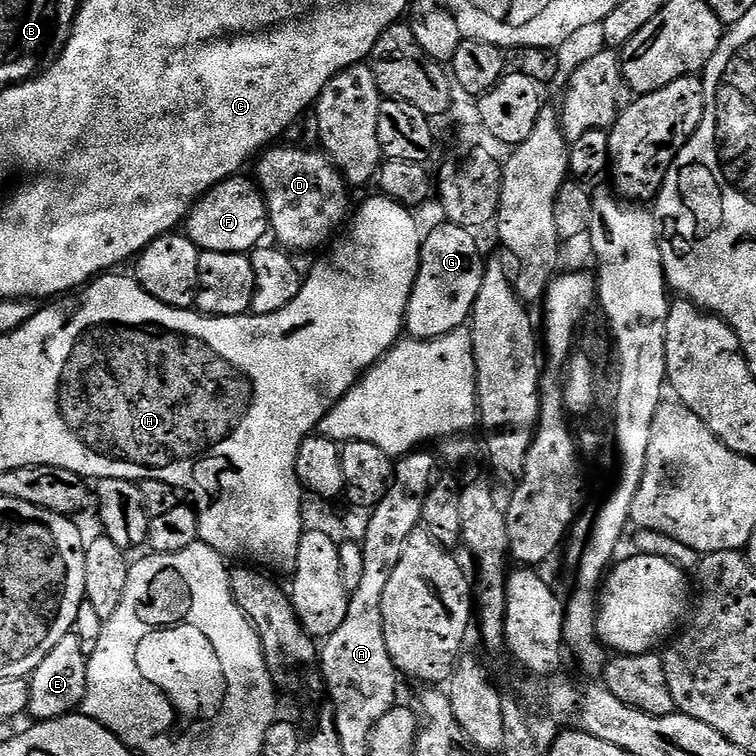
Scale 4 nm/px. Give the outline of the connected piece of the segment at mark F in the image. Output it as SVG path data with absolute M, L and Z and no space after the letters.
M244 174L231 176L220 184L215 184L205 196L200 197L186 217L186 235L194 242L194 246L201 252L217 252L218 254L248 254L261 247L260 240L269 235L270 225L268 223L268 207L264 201L264 194L255 179L244 177Z

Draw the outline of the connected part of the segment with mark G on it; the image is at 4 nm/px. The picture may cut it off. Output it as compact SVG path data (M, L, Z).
M444 222L441 228L436 228L429 236L427 233L423 237L420 245L420 269L404 315L404 326L409 337L417 340L433 340L469 323L474 298L478 298L478 290L482 290L485 265L485 261L480 260L480 248L472 236L475 235L469 229L461 228L459 224Z

